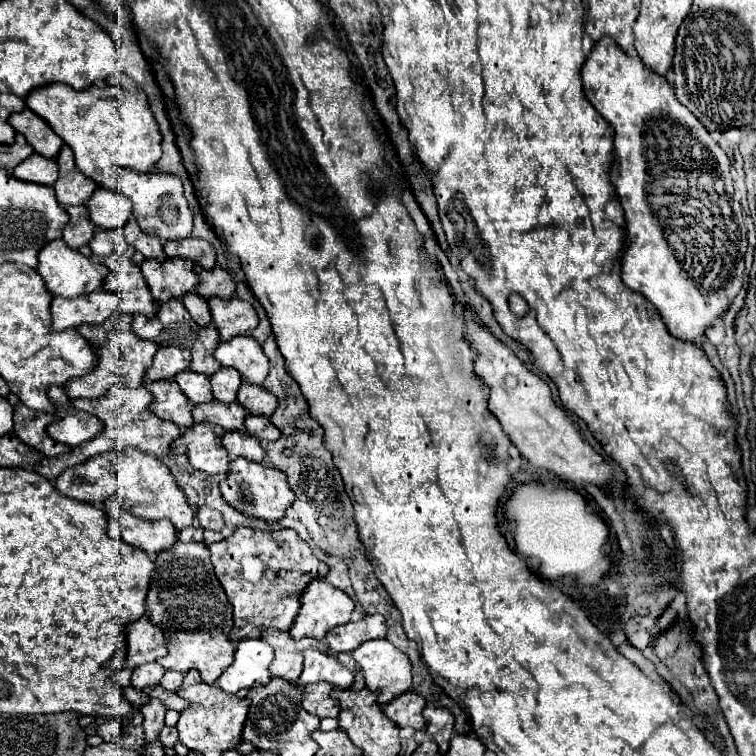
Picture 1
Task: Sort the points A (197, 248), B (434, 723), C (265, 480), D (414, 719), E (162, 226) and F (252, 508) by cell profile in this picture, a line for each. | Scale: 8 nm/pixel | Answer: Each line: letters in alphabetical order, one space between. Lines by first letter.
A
B
C F
D
E

